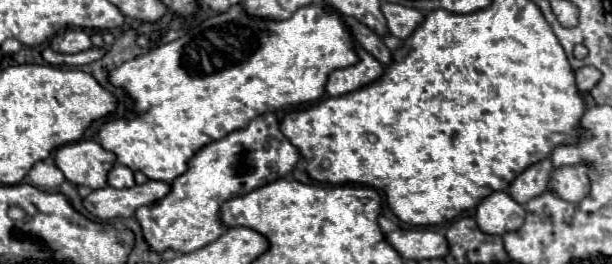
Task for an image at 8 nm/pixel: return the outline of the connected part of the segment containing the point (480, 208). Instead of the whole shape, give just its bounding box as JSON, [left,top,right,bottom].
[476,190,524,234]

